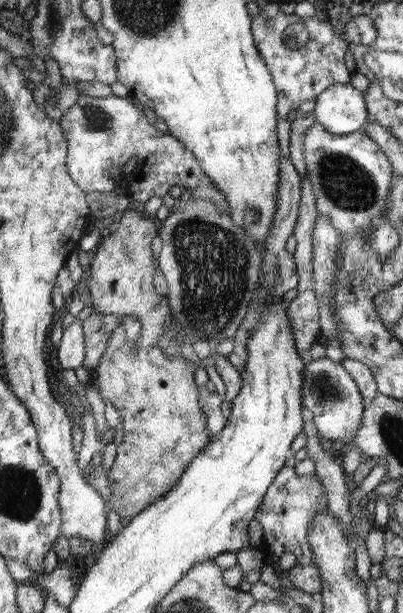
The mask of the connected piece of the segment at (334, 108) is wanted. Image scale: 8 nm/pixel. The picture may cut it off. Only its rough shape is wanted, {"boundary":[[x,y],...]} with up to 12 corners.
{"boundary":[[352,84],[317,97],[315,122],[334,135],[361,130],[367,98]]}

